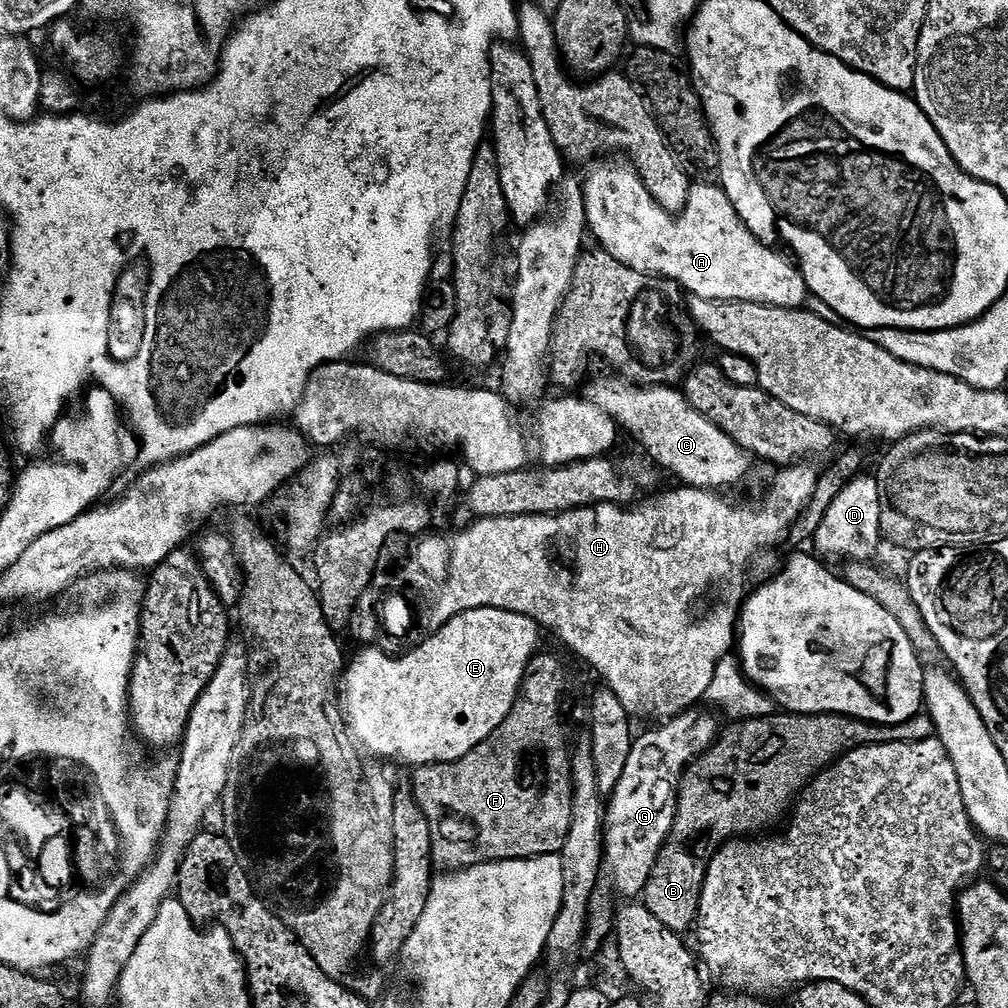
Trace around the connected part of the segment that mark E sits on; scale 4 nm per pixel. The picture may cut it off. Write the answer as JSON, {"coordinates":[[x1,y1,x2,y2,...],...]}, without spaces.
{"coordinates":[[479,608,458,614,452,621,446,622,436,632,431,633,421,644,401,655,391,656,377,646,364,646,364,649,353,660,351,657,347,661,342,673,342,691,338,696,339,703,342,705,342,715,351,735,361,745,364,743,376,755,373,757,389,756,392,760,400,759,404,764,416,764,415,766,448,764,451,760,470,754,470,750,474,750,483,740,490,738,490,734,494,734,494,730,498,730,498,726,502,726,502,722,510,714,517,696,520,695,520,687,524,684,524,678,528,675,528,665,532,663,533,656,537,655,539,648,536,647,540,644,540,635,542,635,540,625,531,620,529,616,523,616,505,608]]}

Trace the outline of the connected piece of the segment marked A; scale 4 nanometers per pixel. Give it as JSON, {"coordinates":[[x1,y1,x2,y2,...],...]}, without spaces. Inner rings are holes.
{"coordinates":[[608,156,593,161,589,165,590,170,586,176,586,180,583,180,582,182,587,227,589,228,591,235,594,234,597,239,595,241,603,247,610,256,614,256,618,262,622,262,626,267,637,270,637,272,642,272,644,275,668,278,672,281,676,281,689,295,700,300,749,301,752,304,770,305,774,308,803,309,805,307,806,302,804,302,804,299,809,299,810,293,808,290,808,283,804,281,804,273,800,271,795,263,790,264,782,255,776,253,776,250,773,247,770,247,757,239,753,232,745,226,744,222,742,222,741,216,736,209,734,209,734,204,730,202,729,196,725,194,723,188,718,184,712,182,693,183,691,192,687,198,687,205,681,213,675,216,673,213,666,211,666,209,653,198,653,195,650,194,649,188,646,186,643,178,640,176,640,172,637,171,634,164,618,156,615,156,616,158,610,157,611,156]]}

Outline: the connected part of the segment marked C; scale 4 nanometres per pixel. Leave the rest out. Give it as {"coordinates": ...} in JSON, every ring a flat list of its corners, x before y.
{"coordinates":[[620,374,614,376,600,376,586,392,587,399,594,406,598,406,620,425,633,432,640,438,640,444,661,464,669,468,674,475,680,476,679,480,685,487,706,488,709,490,722,490,724,486,736,484,744,479,749,472,753,457,742,447,736,445,714,422,708,420,701,413,691,407,683,391,672,386,641,386,632,383]]}

